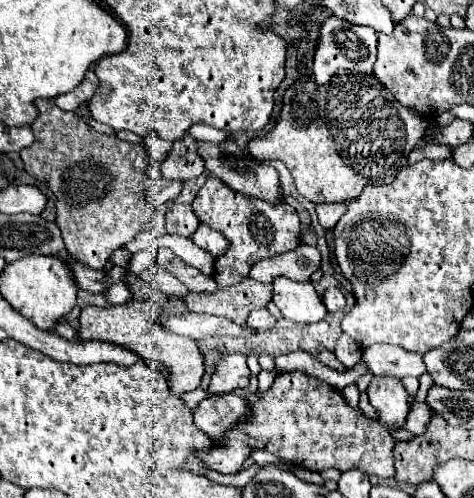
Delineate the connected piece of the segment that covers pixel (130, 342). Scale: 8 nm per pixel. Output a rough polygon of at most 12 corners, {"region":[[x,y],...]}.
{"region":[[148,300],[86,306],[78,340],[140,354],[180,396],[200,386],[204,356],[194,340],[170,340]]}

